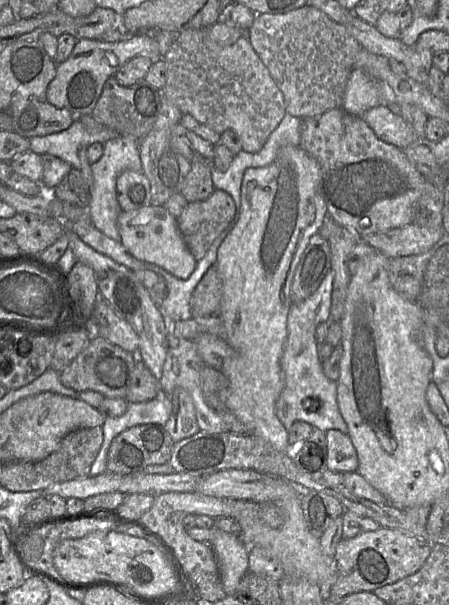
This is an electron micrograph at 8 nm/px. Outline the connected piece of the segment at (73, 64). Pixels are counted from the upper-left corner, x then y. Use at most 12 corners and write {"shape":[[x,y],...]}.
{"shape":[[153,34],[78,39],[46,99],[74,121],[92,115],[129,60],[162,59]]}

